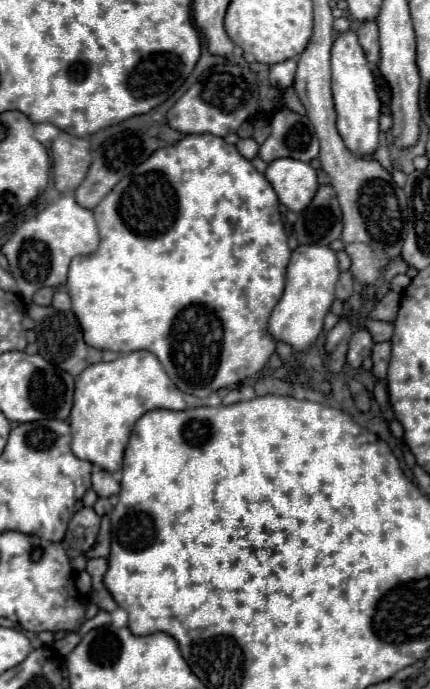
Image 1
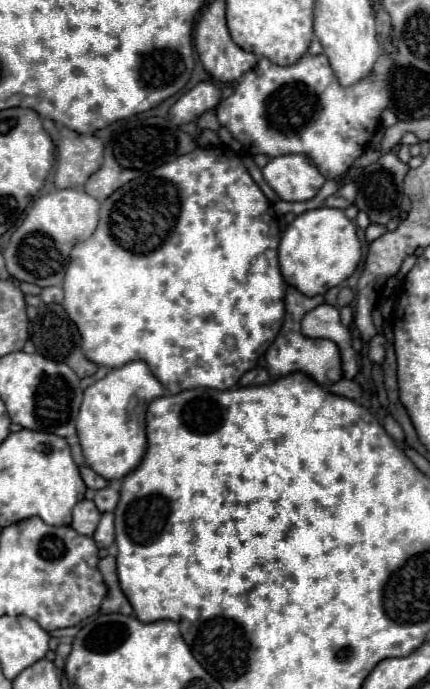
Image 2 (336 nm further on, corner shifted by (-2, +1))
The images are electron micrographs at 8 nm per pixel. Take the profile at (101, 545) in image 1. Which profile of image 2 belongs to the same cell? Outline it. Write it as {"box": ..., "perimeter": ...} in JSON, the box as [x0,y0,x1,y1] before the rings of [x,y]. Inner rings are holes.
{"box":[92,512,114,548],"perimeter":[[[112,512],[102,514],[102,520],[92,538],[98,548],[110,548],[114,544],[114,514]]]}

